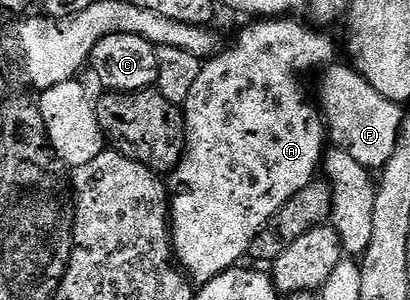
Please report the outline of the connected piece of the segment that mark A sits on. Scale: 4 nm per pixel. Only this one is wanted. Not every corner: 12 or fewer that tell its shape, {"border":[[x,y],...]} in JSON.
{"border":[[254,20],[203,61],[168,178],[191,283],[247,257],[315,181],[298,74],[325,29]]}

